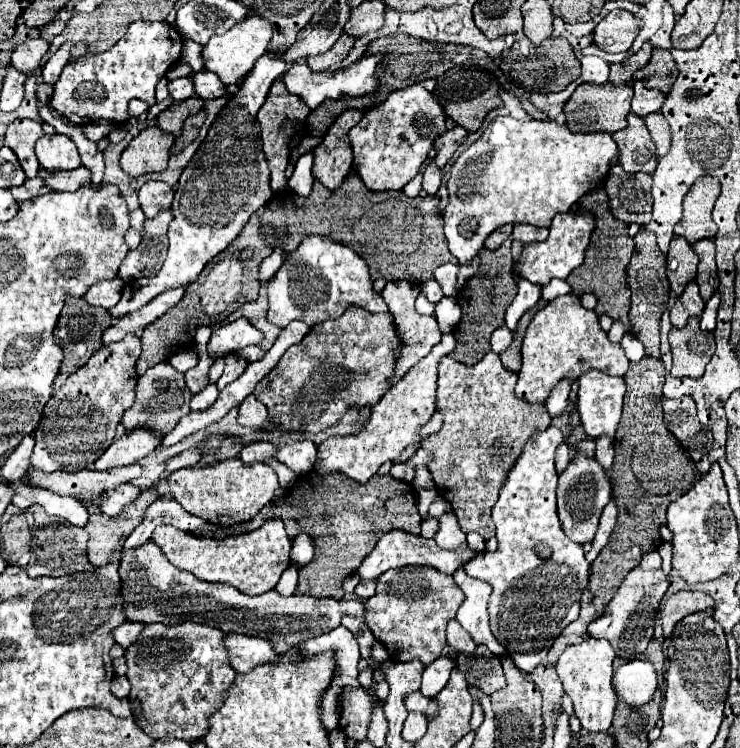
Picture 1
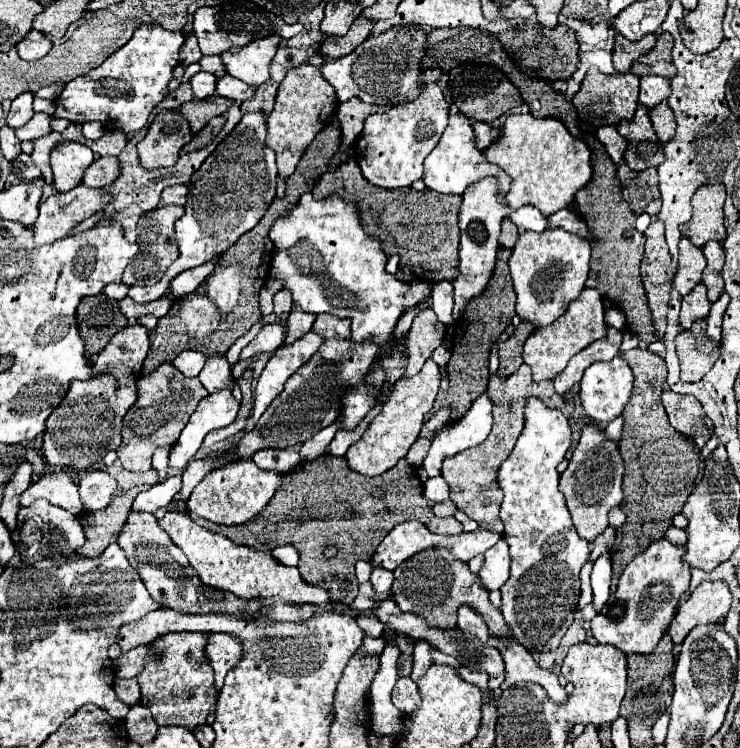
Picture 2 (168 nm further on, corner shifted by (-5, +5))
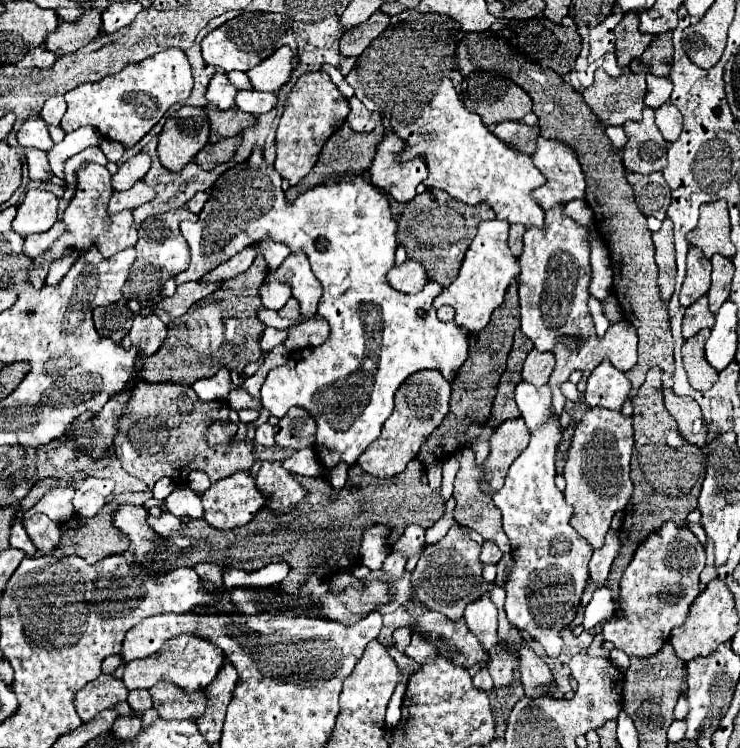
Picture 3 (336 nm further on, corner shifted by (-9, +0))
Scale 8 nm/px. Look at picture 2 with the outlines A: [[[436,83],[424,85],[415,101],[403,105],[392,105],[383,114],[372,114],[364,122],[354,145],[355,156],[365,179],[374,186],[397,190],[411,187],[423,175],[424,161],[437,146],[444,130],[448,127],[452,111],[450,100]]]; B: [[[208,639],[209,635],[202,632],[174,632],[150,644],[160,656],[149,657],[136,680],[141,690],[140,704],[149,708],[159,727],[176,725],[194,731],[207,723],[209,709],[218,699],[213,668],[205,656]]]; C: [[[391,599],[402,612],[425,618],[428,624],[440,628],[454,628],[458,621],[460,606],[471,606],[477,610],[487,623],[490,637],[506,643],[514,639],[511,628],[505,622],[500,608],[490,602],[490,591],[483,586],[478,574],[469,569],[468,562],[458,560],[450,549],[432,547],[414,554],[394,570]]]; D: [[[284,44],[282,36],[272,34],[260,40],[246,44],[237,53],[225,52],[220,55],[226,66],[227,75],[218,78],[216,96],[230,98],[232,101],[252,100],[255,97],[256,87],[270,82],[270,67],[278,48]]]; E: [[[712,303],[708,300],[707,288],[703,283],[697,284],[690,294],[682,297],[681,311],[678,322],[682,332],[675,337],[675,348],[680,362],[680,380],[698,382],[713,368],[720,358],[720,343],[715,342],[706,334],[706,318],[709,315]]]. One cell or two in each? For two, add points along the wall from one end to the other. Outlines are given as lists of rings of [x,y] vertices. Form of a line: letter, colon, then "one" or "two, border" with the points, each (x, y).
A: one
B: one
C: one
D: two, border (227, 73), (241, 80), (255, 87)
E: two, border (705, 319), (697, 319), (687, 329), (682, 329)

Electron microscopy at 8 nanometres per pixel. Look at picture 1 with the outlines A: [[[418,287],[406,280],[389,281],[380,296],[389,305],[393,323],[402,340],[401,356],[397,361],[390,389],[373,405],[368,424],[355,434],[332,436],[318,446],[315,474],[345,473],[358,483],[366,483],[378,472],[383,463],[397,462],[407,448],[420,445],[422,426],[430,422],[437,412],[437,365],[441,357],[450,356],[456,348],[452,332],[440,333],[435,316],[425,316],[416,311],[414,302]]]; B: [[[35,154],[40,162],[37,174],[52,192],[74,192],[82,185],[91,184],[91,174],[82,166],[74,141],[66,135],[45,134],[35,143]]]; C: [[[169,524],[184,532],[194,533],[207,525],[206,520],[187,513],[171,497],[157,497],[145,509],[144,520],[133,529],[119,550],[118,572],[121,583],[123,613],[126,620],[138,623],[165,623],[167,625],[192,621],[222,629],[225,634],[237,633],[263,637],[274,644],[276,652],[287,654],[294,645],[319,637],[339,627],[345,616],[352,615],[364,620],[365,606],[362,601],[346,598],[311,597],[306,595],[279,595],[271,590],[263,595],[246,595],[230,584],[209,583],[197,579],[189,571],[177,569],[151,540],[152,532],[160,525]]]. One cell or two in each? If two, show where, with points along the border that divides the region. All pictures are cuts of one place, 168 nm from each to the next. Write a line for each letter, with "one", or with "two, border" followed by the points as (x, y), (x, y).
A: two, border (440, 333), (439, 341), (391, 386)
B: two, border (40, 166), (53, 171), (81, 166)
C: two, border (150, 540), (148, 539), (137, 548), (129, 549), (120, 559)

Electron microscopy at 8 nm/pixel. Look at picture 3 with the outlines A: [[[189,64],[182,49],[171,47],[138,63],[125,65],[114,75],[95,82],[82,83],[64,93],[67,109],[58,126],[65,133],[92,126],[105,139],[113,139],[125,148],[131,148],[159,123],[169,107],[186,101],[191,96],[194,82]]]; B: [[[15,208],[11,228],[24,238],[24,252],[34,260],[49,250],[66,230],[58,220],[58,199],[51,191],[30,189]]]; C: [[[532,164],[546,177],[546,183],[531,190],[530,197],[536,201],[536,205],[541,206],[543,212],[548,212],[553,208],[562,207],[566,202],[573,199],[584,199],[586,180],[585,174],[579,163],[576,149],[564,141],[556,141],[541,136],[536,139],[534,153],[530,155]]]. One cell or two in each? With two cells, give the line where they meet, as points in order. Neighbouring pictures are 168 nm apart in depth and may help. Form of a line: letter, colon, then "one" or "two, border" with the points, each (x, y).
A: one
B: two, border (58, 220), (46, 230), (30, 234), (24, 238)
C: one

